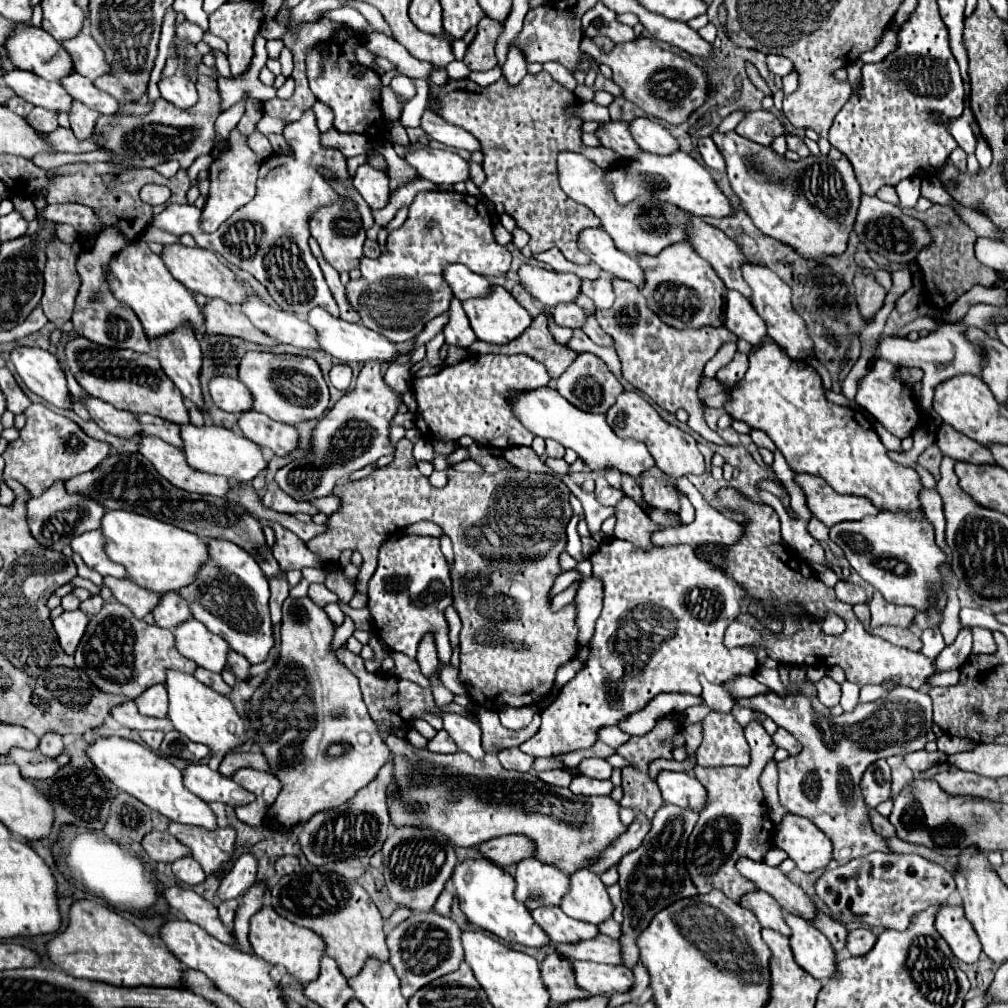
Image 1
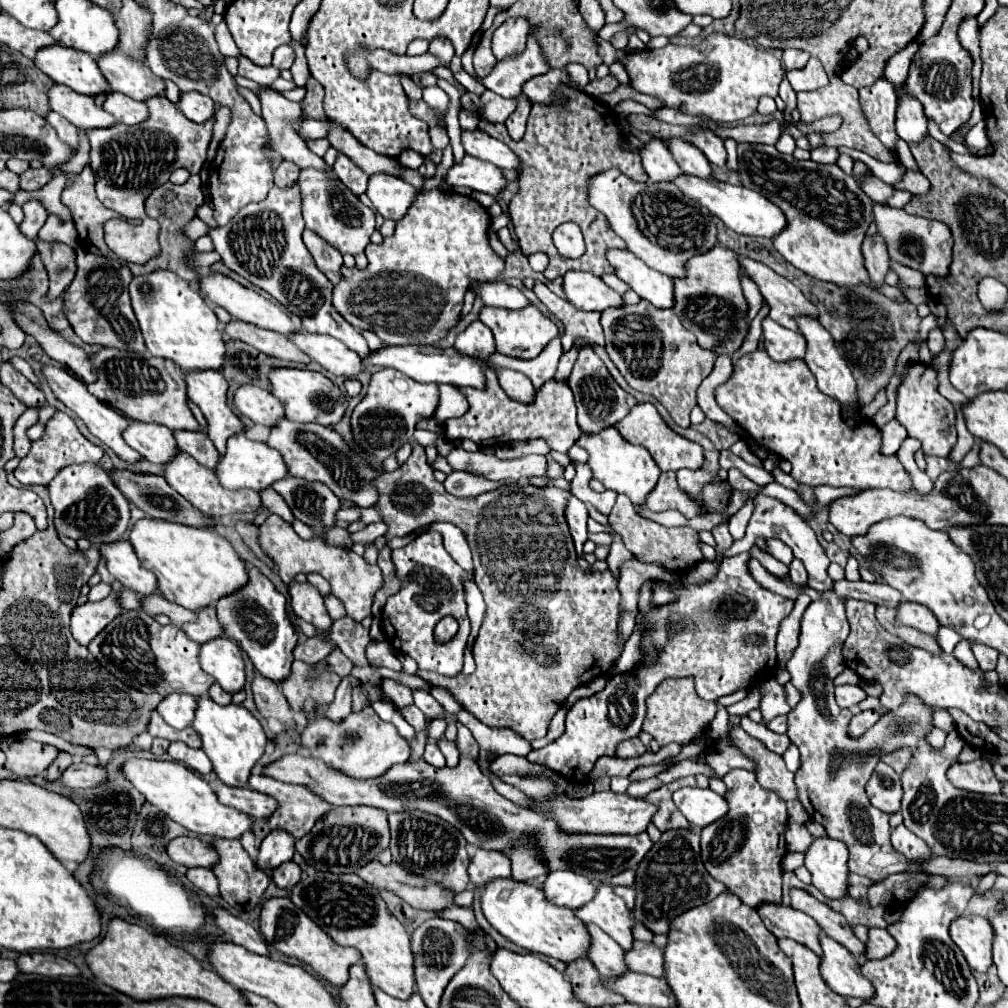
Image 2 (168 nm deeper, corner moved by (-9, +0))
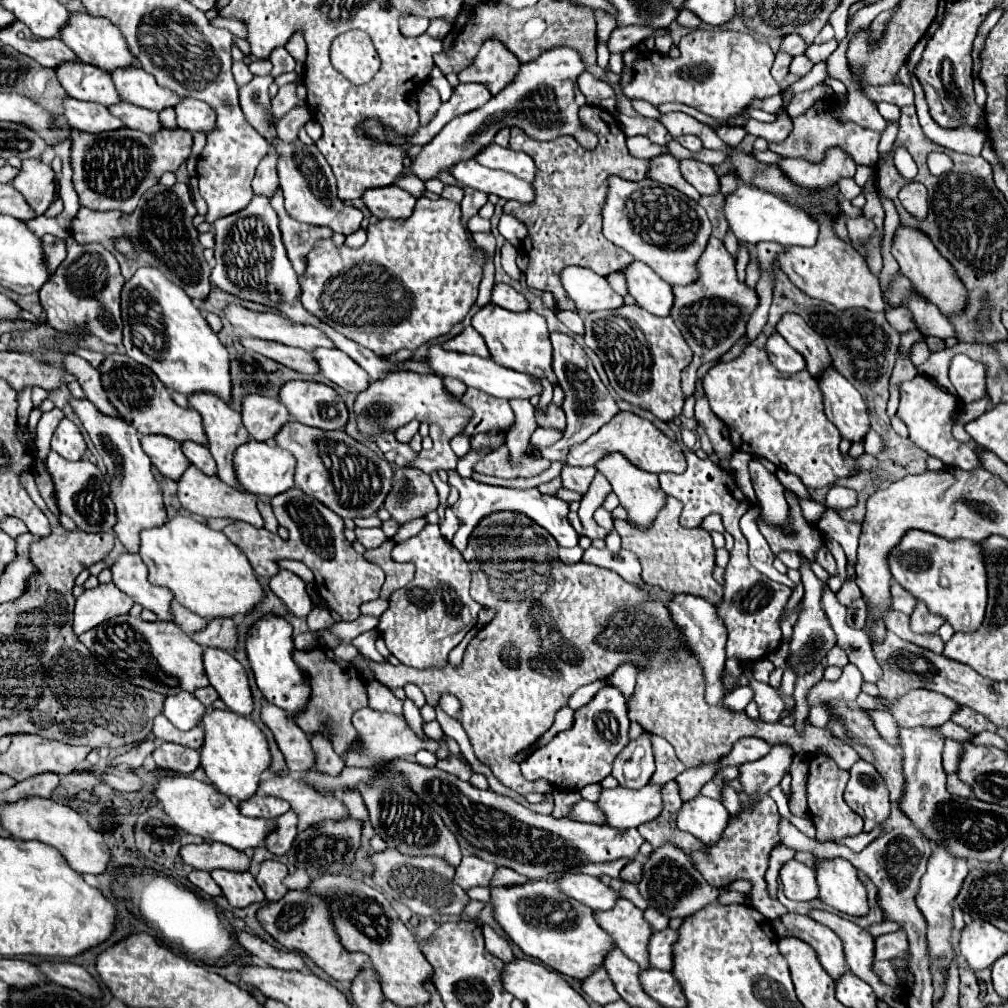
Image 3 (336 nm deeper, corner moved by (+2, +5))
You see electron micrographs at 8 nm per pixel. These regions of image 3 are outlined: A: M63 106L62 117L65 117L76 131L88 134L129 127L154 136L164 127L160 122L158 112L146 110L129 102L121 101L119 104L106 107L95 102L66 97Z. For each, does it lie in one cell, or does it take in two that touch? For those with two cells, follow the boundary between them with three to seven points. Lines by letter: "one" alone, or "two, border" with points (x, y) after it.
A: two, border (108, 107), (107, 109), (126, 126)

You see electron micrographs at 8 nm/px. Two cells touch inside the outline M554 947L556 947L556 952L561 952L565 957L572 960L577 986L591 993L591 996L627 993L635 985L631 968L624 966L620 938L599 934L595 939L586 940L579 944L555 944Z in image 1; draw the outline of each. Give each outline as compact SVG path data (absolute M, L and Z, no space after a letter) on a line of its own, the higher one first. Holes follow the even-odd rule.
M599 934L595 939L579 944L555 944L556 952L561 952L571 960L590 961L607 965L624 965L620 938Z
M572 960L572 962L577 986L591 993L591 996L627 993L635 985L630 967L581 960Z

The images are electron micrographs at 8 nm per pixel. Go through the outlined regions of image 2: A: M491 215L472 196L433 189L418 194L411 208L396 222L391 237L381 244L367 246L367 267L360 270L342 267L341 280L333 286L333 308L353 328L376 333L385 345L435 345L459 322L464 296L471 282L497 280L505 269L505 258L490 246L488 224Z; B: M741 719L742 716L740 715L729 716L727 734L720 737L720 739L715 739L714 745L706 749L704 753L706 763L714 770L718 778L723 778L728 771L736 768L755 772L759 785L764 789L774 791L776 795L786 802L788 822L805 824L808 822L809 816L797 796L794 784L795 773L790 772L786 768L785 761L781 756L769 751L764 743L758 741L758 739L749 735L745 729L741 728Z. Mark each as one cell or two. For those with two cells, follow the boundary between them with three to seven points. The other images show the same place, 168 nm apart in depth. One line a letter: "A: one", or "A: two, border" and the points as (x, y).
A: one
B: two, border (740, 727), (737, 726), (731, 732), (732, 742), (756, 764), (756, 771)

